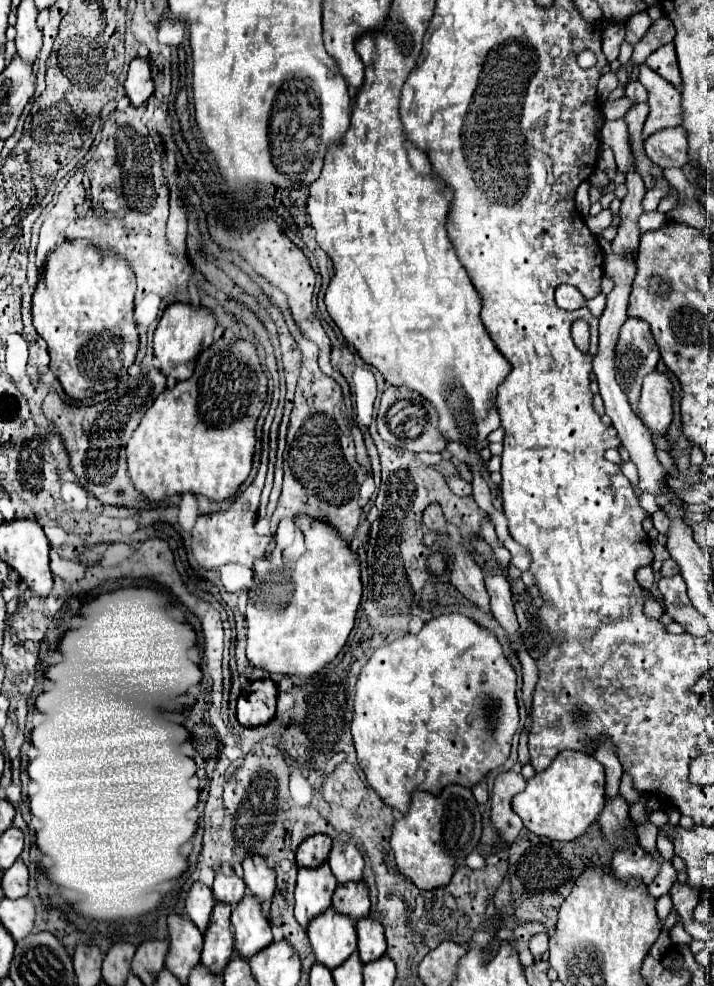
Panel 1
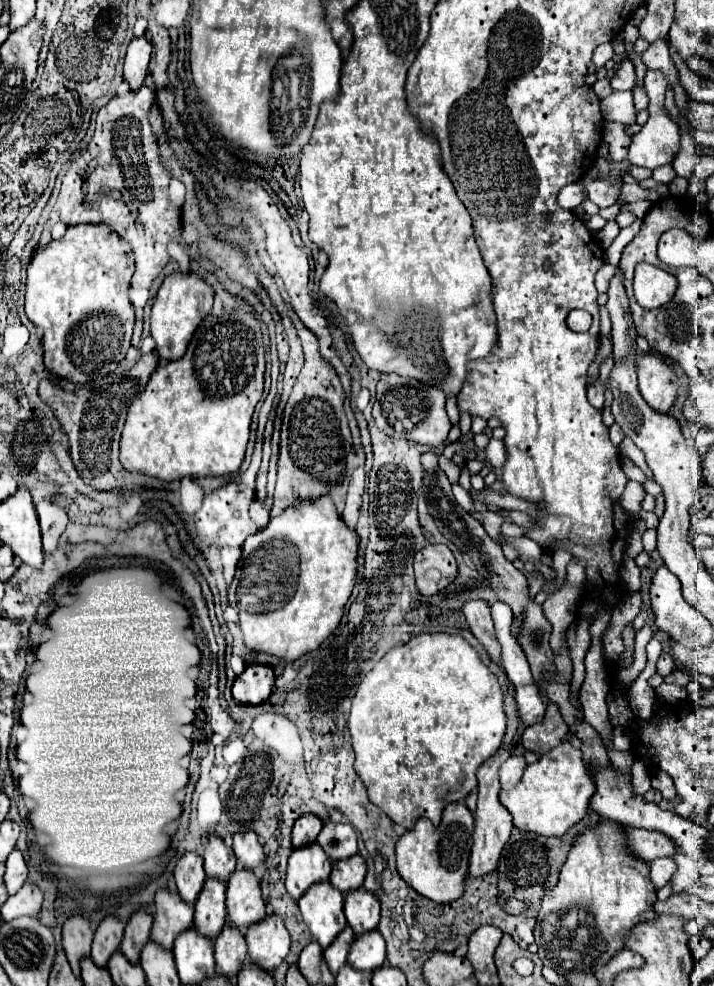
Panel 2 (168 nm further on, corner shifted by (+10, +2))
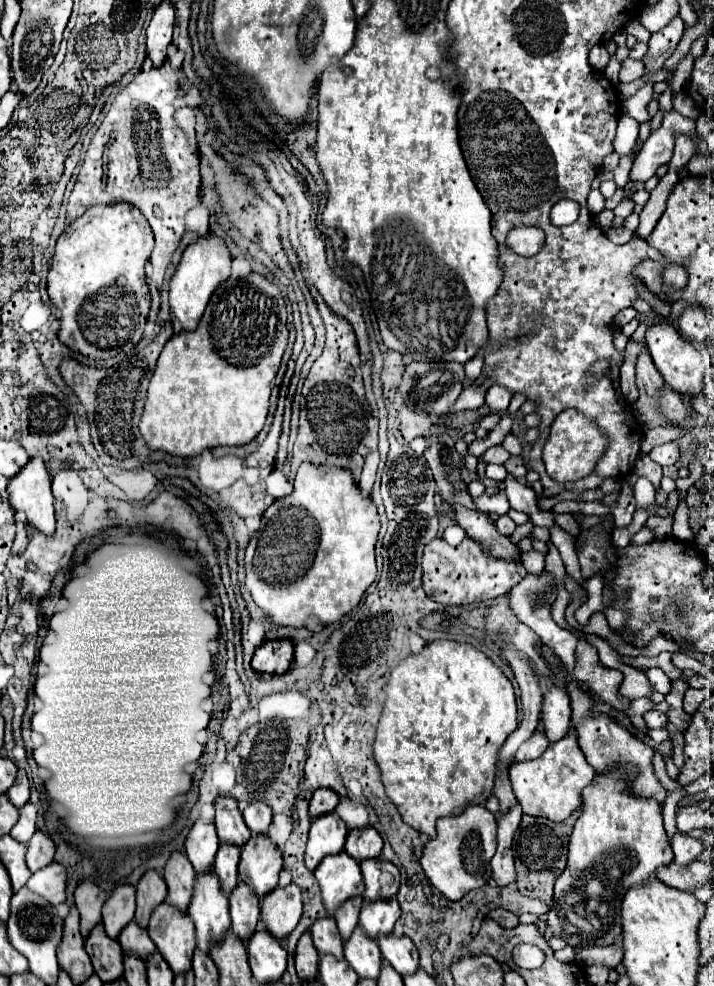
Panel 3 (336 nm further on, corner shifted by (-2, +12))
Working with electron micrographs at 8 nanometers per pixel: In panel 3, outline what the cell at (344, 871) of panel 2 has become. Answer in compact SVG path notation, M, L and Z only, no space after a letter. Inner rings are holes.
M372 826L356 828L356 830L348 832L344 850L346 850L346 854L350 854L356 860L376 858L382 852L382 838Z

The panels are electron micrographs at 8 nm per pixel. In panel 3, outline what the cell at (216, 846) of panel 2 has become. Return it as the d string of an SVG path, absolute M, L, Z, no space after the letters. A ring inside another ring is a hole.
M218 796L216 802L216 830L220 842L232 842L236 846L246 844L250 838L250 828L246 826L238 802L232 796Z

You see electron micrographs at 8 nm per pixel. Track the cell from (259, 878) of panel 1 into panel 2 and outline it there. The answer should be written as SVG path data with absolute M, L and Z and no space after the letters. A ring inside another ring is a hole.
M254 832L234 834L232 848L234 848L236 860L238 860L238 868L242 868L242 870L254 872L266 860L266 854L264 854L264 850L262 850Z

